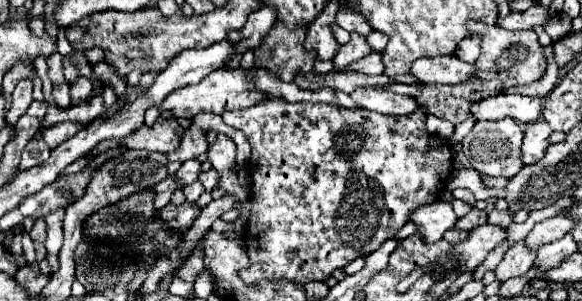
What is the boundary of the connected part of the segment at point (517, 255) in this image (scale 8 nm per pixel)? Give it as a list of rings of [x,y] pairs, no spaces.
[[[522,241],[520,243],[516,243],[506,255],[504,255],[504,259],[502,259],[502,263],[496,267],[496,281],[500,281],[500,283],[504,283],[504,281],[508,281],[508,279],[512,279],[512,277],[520,277],[520,275],[524,275],[530,267],[532,267],[532,263],[534,263],[534,251],[528,251],[524,245],[522,245]]]

